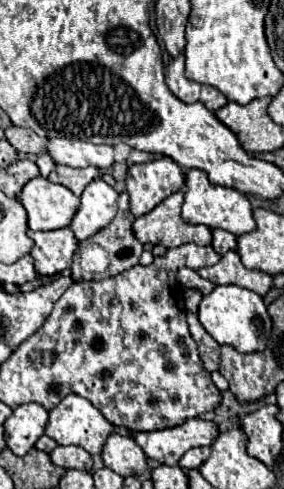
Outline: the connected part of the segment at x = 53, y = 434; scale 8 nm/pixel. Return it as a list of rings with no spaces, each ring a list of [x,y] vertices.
[[[69,394],[53,410],[49,410],[49,422],[47,422],[45,434],[49,438],[53,438],[57,444],[63,444],[63,446],[75,444],[75,446],[85,448],[89,454],[101,454],[103,442],[113,430],[115,430],[115,426],[109,424],[103,418],[103,414],[89,400],[85,400],[77,394]]]

